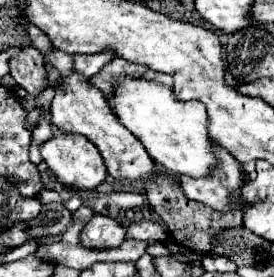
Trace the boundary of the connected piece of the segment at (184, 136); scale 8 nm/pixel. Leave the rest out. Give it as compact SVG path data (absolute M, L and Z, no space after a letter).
M122 74L112 84L114 90L108 96L110 108L122 126L126 126L148 150L150 158L162 164L170 174L180 176L206 176L216 168L216 156L210 148L210 136L206 130L208 116L204 104L198 100L182 102L174 96L172 88L148 82L130 74Z

